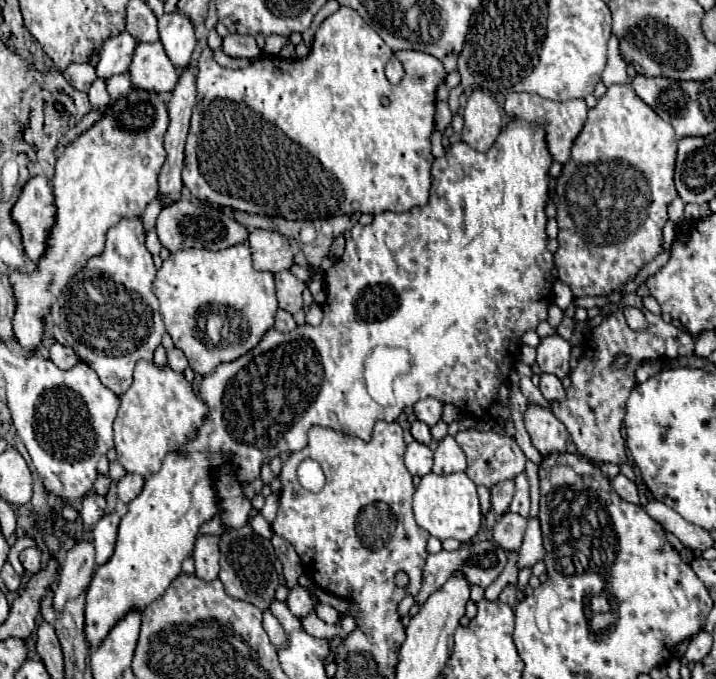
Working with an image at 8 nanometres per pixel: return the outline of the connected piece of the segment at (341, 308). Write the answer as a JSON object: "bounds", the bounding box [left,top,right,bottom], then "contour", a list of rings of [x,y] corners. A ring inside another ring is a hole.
{"bounds":[85,117,555,647],"contour":[[[513,117],[505,129],[499,133],[499,137],[495,139],[493,147],[485,153],[471,149],[467,143],[459,141],[453,143],[447,153],[441,159],[433,161],[433,185],[431,185],[431,197],[429,203],[425,207],[407,211],[407,213],[381,213],[375,215],[371,225],[361,225],[357,223],[351,229],[351,239],[345,245],[345,253],[343,257],[331,267],[329,273],[325,273],[325,293],[327,299],[323,303],[323,321],[317,327],[311,325],[301,325],[295,327],[289,333],[281,333],[277,329],[269,329],[263,339],[259,341],[259,345],[251,351],[247,351],[245,355],[241,355],[239,359],[231,361],[231,363],[221,363],[213,375],[205,377],[201,387],[199,387],[199,399],[207,405],[207,417],[201,425],[201,429],[197,431],[195,439],[187,441],[181,449],[177,451],[169,451],[169,455],[165,457],[161,469],[151,475],[145,481],[143,491],[129,503],[127,513],[123,515],[121,523],[119,523],[119,533],[117,533],[117,547],[113,557],[101,565],[95,573],[95,577],[89,583],[89,593],[85,599],[85,635],[89,639],[89,643],[95,647],[103,641],[103,637],[111,631],[111,627],[129,611],[129,609],[145,609],[147,603],[153,603],[159,595],[165,593],[165,589],[169,587],[169,583],[181,573],[181,563],[193,555],[193,545],[199,533],[199,527],[209,521],[211,517],[215,517],[221,507],[215,495],[215,469],[225,467],[225,465],[233,465],[235,477],[241,485],[251,483],[253,479],[259,479],[261,475],[261,467],[265,463],[269,463],[273,457],[277,455],[289,455],[295,451],[301,451],[307,445],[307,431],[313,425],[321,425],[321,427],[329,427],[333,431],[343,431],[345,435],[355,435],[363,441],[371,439],[371,431],[373,425],[377,421],[395,421],[399,417],[399,413],[405,407],[411,407],[413,403],[417,403],[419,399],[425,397],[433,397],[441,403],[451,403],[455,405],[461,413],[475,417],[475,411],[479,415],[487,413],[485,409],[495,409],[491,413],[495,413],[499,417],[499,421],[511,421],[509,417],[509,403],[507,403],[507,395],[509,395],[509,369],[517,363],[519,357],[519,349],[521,349],[521,335],[529,329],[537,329],[539,321],[547,319],[547,309],[551,305],[551,289],[555,279],[551,277],[551,269],[553,269],[553,253],[549,253],[547,249],[547,233],[545,233],[545,225],[547,225],[547,215],[545,215],[545,205],[549,201],[549,167],[551,167],[553,159],[547,151],[547,139],[545,139],[545,127],[537,125],[537,123],[527,123],[525,119]],[[373,347],[403,347],[413,355],[413,365],[395,377],[395,403],[393,405],[379,405],[377,401],[373,401],[367,393],[367,385],[365,385],[365,377],[363,377],[363,363],[367,353],[371,353]]]}

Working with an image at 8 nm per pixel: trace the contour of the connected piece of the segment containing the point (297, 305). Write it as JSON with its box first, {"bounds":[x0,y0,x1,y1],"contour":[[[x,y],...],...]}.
{"bounds":[275,271,305,313],"contour":[[[291,271],[275,273],[275,289],[277,289],[279,309],[285,309],[289,313],[297,313],[303,307],[301,293],[305,289],[305,283],[299,281]]]}

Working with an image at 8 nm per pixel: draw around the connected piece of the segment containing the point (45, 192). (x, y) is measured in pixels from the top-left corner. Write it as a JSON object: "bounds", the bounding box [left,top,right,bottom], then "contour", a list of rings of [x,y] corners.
{"bounds":[11,175,55,263],"contour":[[[37,175],[27,181],[11,217],[21,227],[23,247],[33,263],[39,263],[47,251],[47,231],[55,223],[55,199],[51,199],[51,181]]]}

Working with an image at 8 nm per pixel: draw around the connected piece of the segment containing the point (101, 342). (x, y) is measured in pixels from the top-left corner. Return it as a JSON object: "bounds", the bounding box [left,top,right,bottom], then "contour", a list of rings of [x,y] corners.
{"bounds":[53,219,165,395],"contour":[[[123,219],[115,227],[107,231],[105,249],[101,255],[91,257],[85,267],[71,277],[59,295],[53,311],[53,335],[61,345],[71,347],[77,357],[87,363],[99,377],[99,381],[109,387],[115,395],[123,395],[127,387],[131,387],[133,369],[139,359],[153,361],[155,349],[161,345],[161,337],[165,333],[159,301],[151,293],[151,283],[155,281],[153,257],[145,249],[145,231],[141,219]]]}

